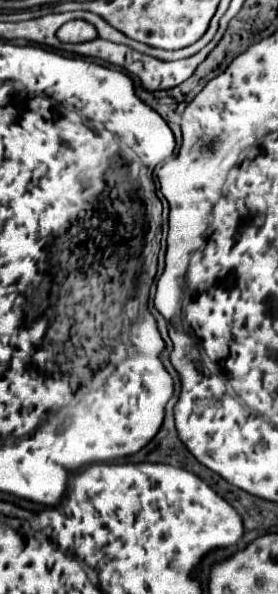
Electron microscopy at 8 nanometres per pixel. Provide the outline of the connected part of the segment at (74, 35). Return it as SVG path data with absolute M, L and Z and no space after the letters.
M71 20L57 30L57 38L61 42L71 42L71 44L89 42L91 38L97 38L97 30L85 20Z

